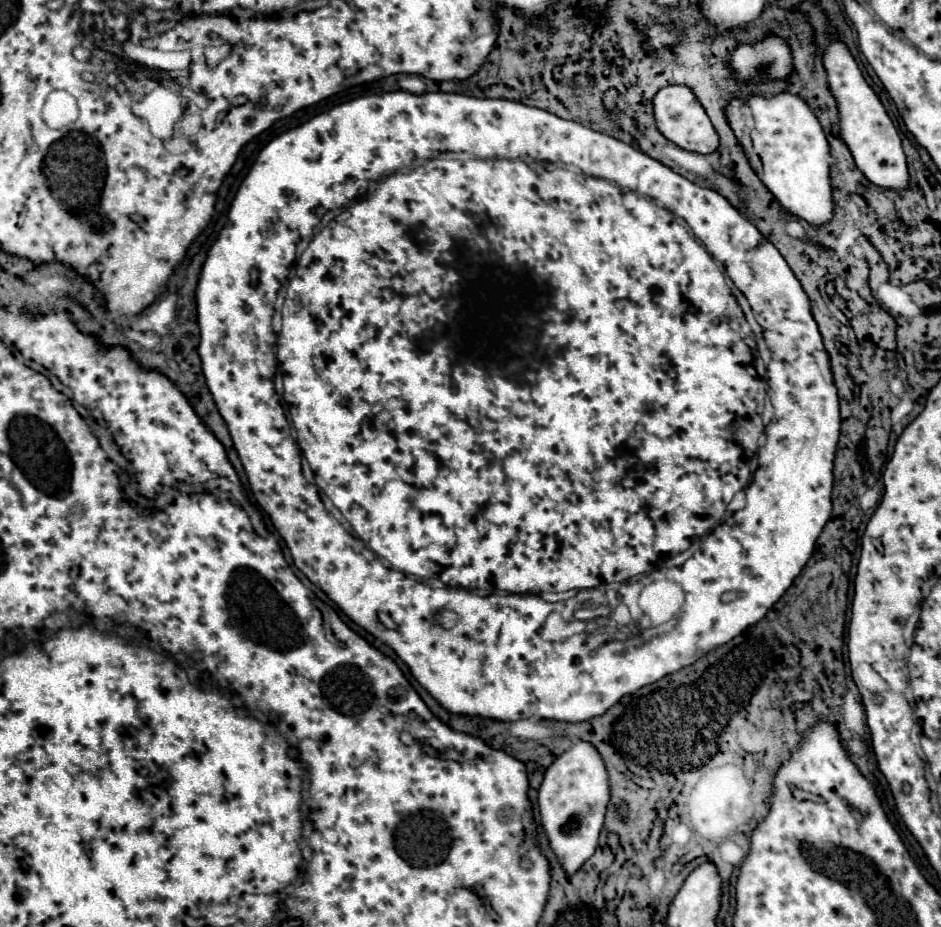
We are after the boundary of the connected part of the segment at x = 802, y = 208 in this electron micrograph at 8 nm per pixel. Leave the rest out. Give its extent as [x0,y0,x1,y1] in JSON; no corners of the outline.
[727,94,833,226]

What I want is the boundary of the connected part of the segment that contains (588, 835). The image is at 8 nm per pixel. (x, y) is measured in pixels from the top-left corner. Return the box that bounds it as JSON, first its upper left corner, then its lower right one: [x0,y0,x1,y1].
[539,740,611,874]

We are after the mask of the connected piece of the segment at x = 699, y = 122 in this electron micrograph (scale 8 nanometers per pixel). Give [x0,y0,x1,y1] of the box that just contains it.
[653,84,719,154]

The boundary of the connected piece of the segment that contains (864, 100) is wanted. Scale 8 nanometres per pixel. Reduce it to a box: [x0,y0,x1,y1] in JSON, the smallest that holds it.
[823,42,909,188]

